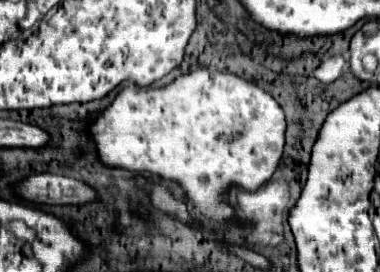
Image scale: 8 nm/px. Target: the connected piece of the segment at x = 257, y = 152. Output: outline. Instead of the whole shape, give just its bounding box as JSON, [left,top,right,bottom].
[92,69,284,219]

